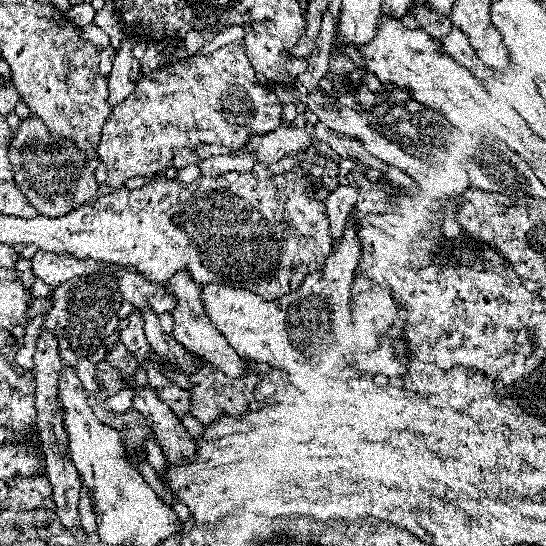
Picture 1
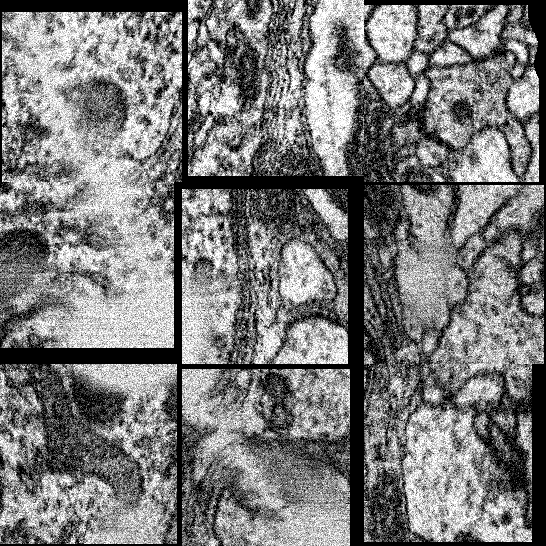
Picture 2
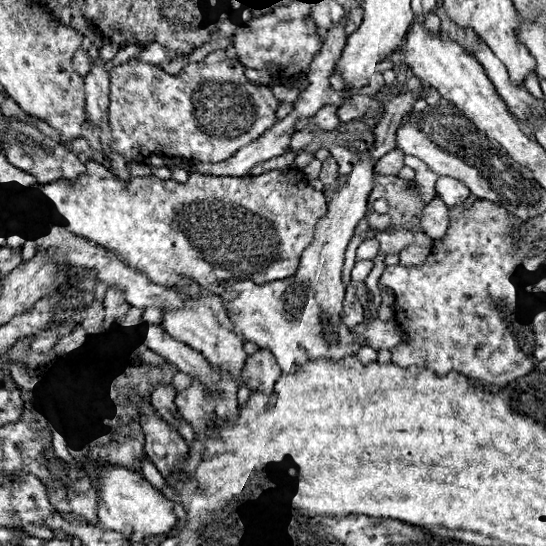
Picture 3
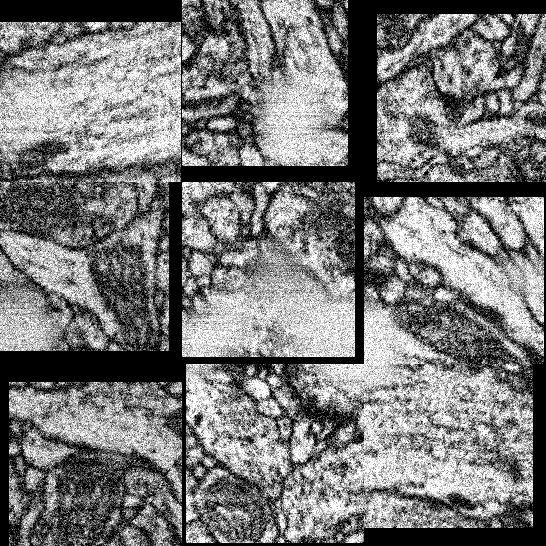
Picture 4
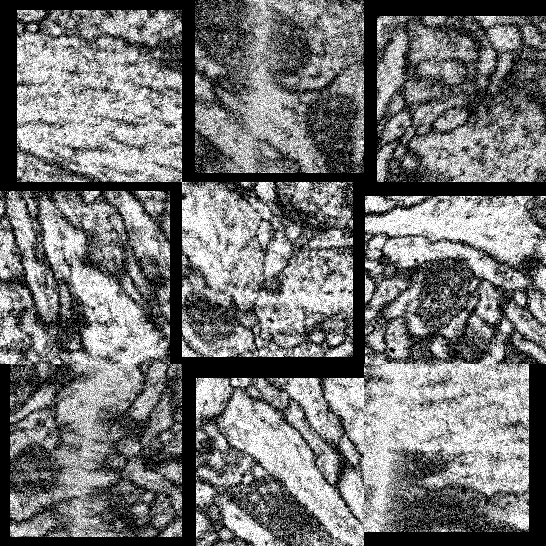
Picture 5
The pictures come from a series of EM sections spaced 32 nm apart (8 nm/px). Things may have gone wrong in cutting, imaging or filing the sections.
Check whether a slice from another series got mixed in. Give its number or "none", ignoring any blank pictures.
2

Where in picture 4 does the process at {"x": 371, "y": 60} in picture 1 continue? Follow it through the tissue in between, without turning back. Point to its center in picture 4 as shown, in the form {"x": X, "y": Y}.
{"x": 419, "y": 232}

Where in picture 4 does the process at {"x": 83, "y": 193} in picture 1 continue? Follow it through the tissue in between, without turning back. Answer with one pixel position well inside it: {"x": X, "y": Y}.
{"x": 240, "y": 516}

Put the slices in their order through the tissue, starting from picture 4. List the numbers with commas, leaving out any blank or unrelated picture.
4, 1, 5, 3

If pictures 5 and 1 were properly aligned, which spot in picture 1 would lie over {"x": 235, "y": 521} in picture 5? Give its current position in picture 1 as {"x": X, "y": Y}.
{"x": 381, "y": 150}

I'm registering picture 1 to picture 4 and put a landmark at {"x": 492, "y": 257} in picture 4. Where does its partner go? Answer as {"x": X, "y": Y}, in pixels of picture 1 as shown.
{"x": 469, "y": 70}

